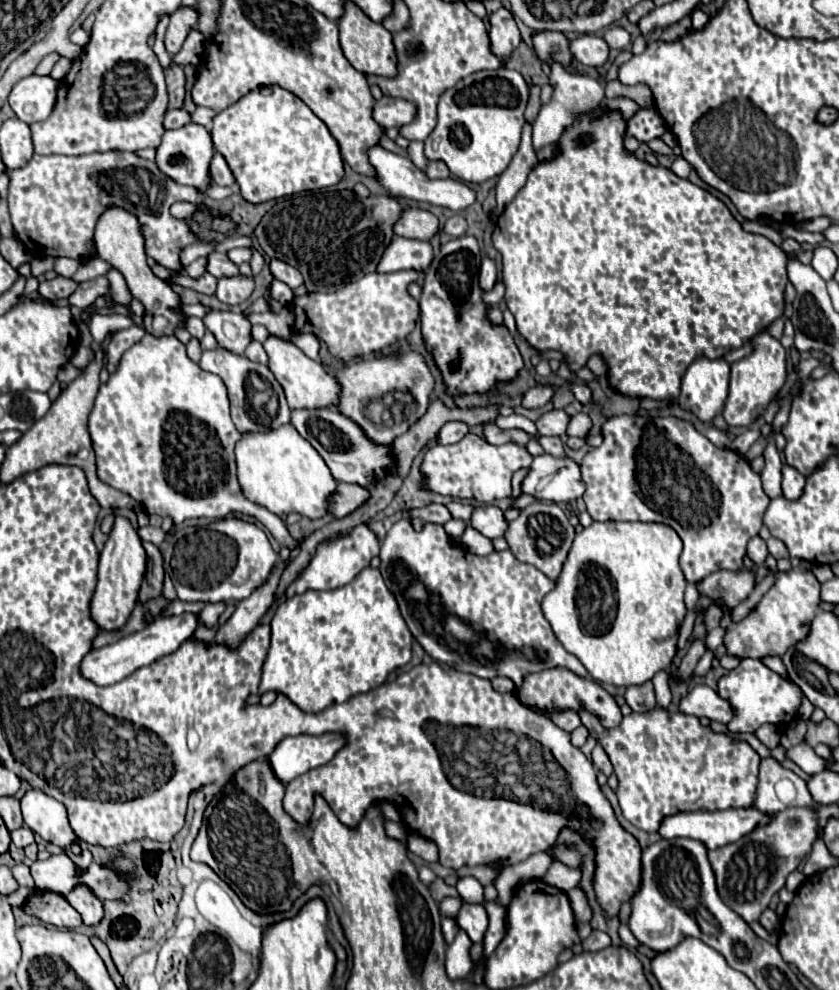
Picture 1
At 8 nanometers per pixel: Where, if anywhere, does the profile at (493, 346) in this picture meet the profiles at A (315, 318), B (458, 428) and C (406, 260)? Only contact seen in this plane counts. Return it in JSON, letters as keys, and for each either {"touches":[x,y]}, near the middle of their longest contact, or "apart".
{"A":{"touches":[419,308]},"B":"apart","C":{"touches":[430,264]}}

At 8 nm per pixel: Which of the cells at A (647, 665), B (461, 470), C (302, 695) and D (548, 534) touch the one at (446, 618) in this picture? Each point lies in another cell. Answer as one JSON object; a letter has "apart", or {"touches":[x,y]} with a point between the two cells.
{"A":{"touches":[556,635]},"B":"apart","C":{"touches":[397,604]},"D":{"touches":[530,565]}}

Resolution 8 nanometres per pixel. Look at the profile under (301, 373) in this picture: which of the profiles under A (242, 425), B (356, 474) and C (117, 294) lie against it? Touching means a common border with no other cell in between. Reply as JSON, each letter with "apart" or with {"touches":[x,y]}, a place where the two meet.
{"A":{"touches":[280,385]},"B":{"touches":[312,408]},"C":"apart"}

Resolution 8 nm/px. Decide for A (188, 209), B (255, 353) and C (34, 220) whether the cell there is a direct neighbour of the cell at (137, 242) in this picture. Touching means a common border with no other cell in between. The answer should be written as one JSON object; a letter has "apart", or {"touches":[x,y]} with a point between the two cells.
{"A":"apart","B":"apart","C":{"touches":[132,215]}}

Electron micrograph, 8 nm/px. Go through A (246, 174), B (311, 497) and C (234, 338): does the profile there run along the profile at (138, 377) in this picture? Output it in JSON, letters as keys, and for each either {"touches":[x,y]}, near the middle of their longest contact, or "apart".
{"A":"apart","B":{"touches":[240,486]},"C":"apart"}

